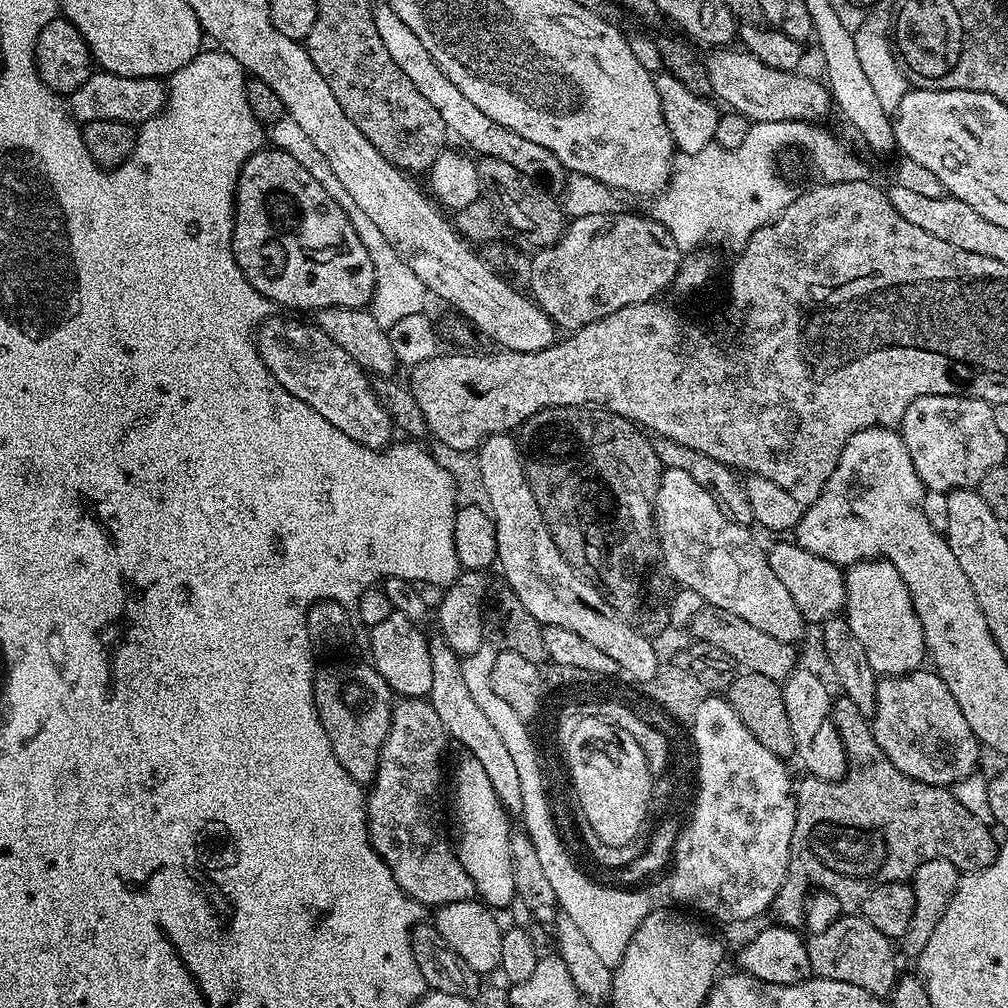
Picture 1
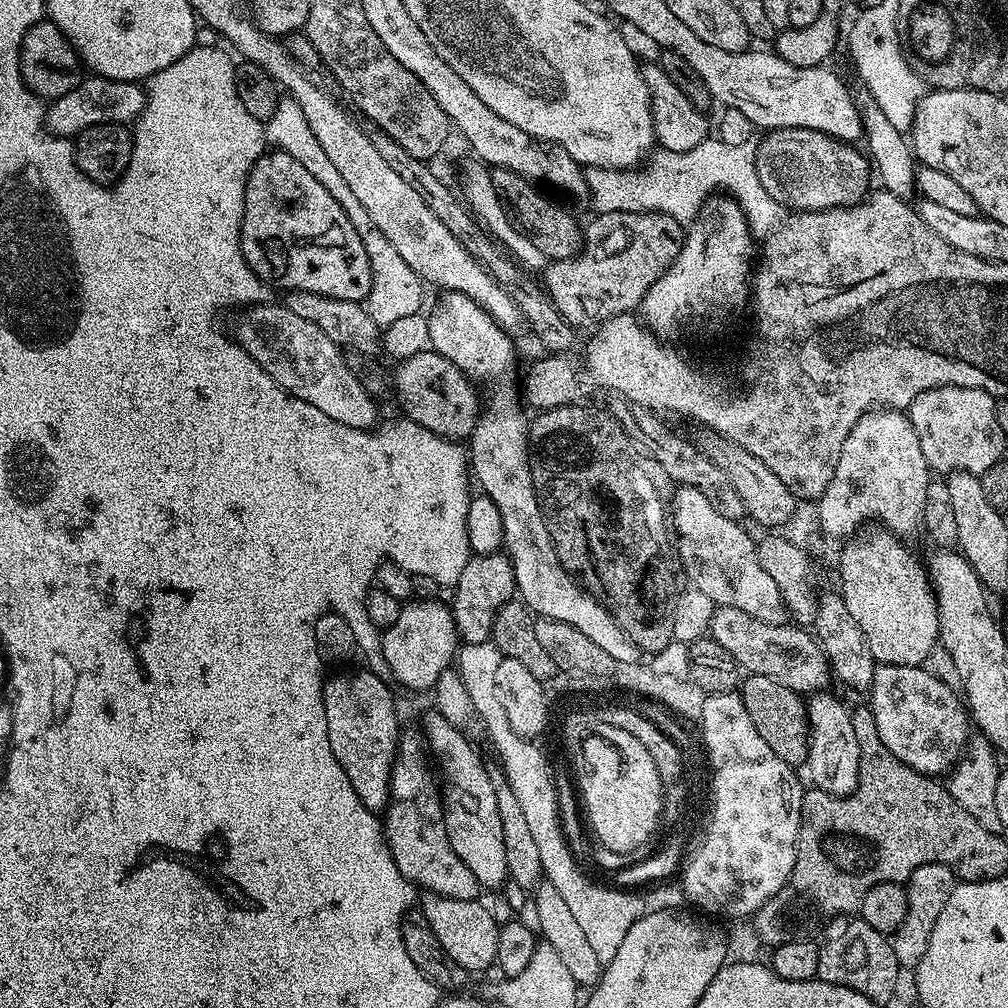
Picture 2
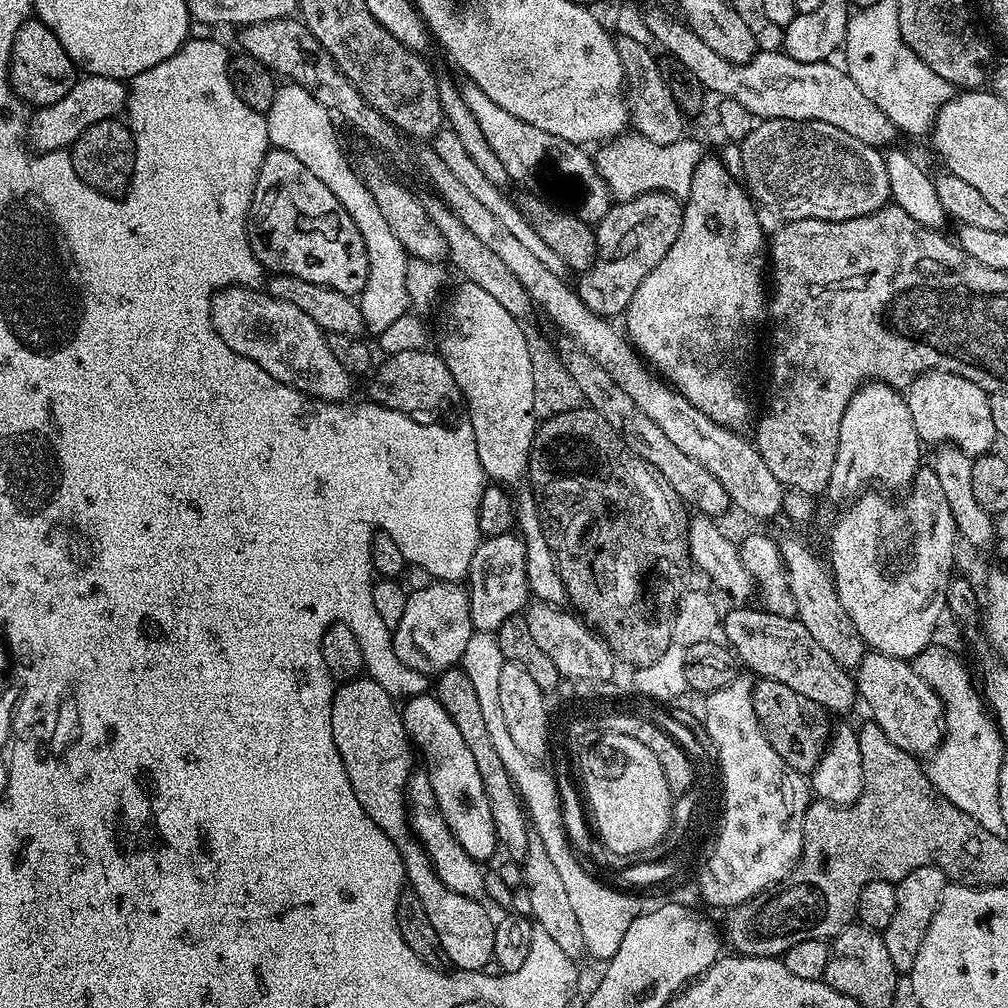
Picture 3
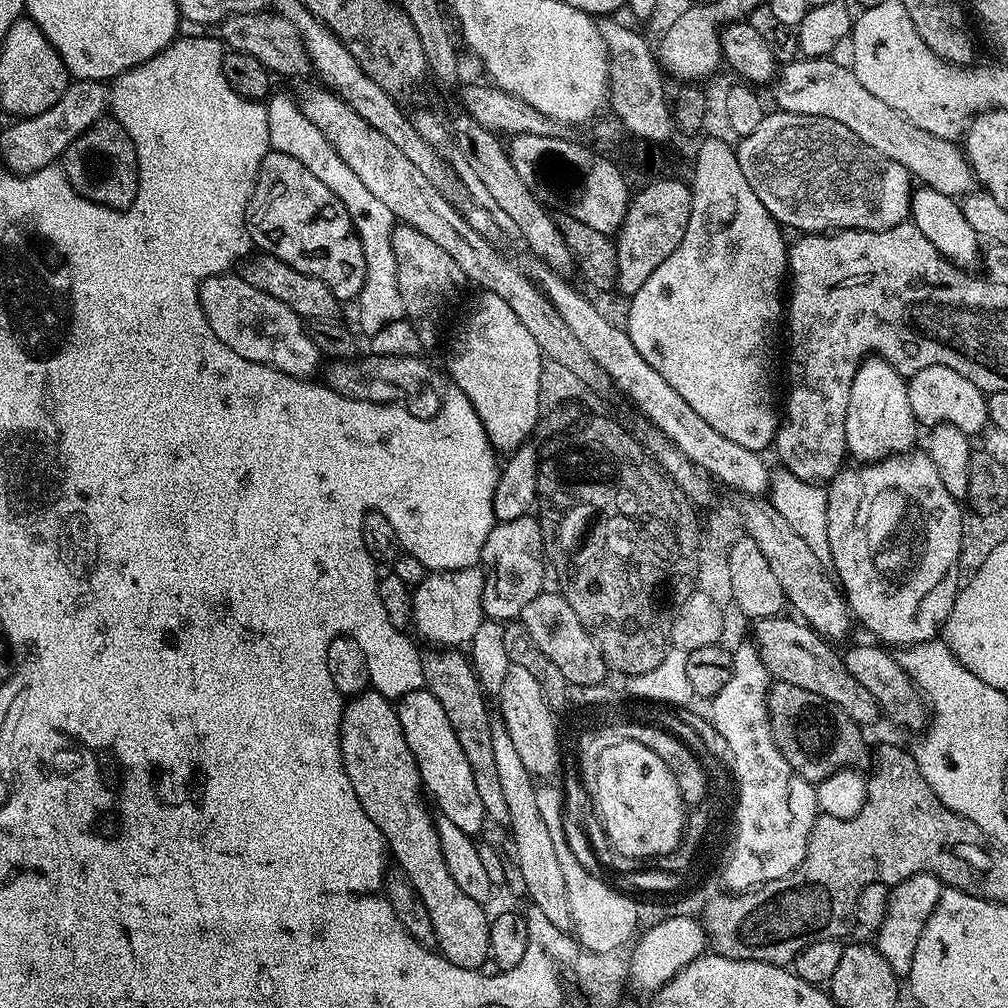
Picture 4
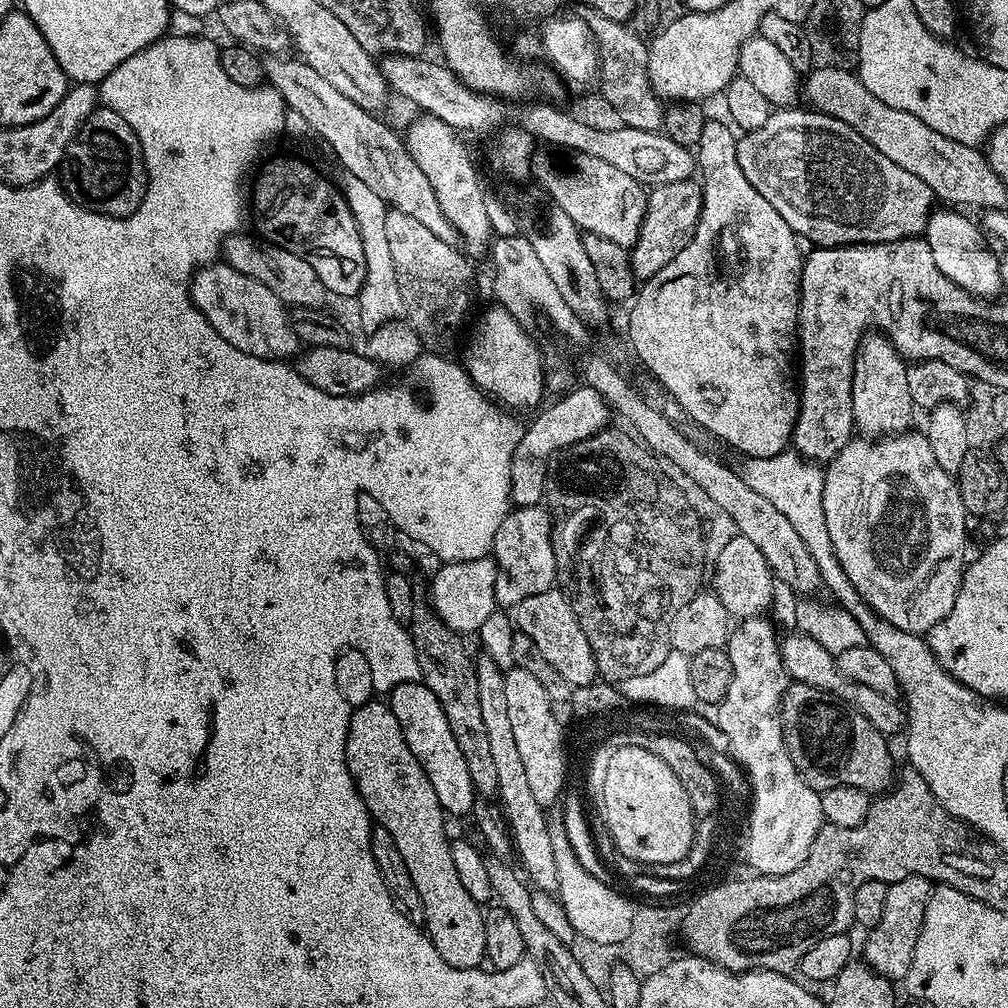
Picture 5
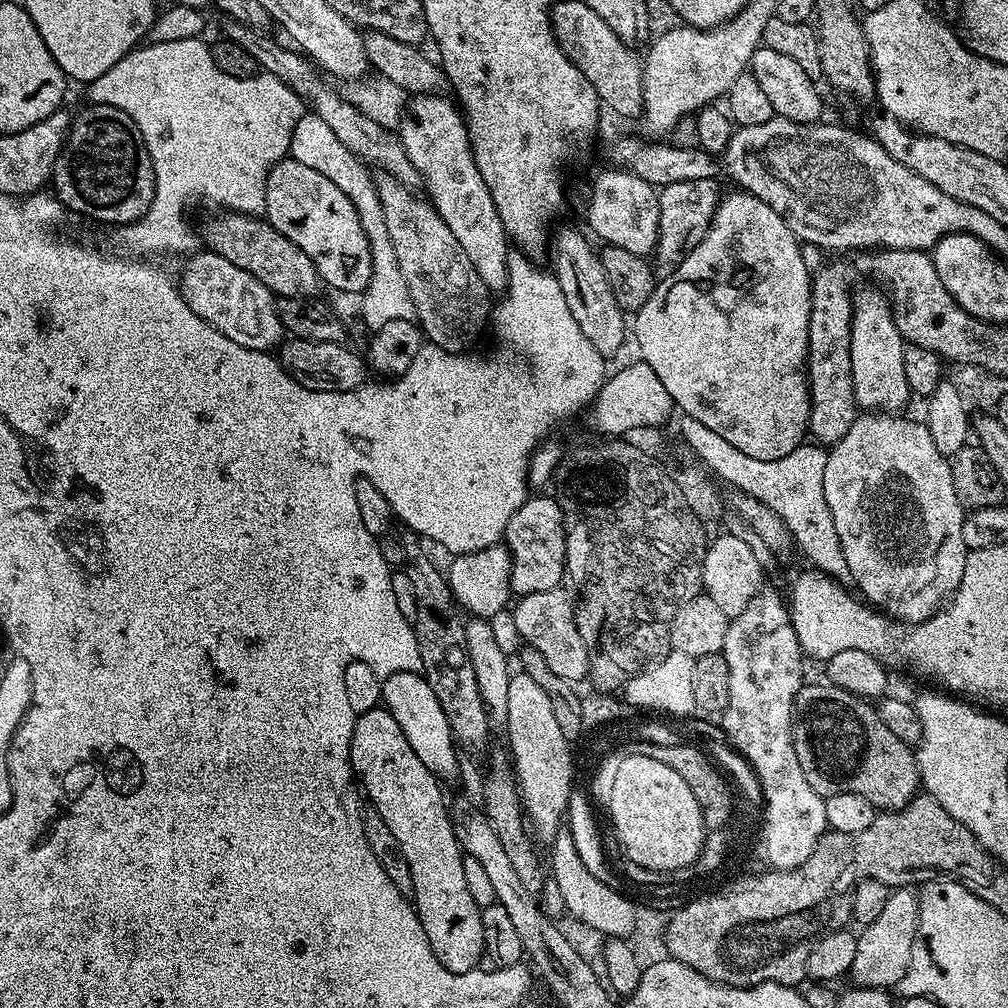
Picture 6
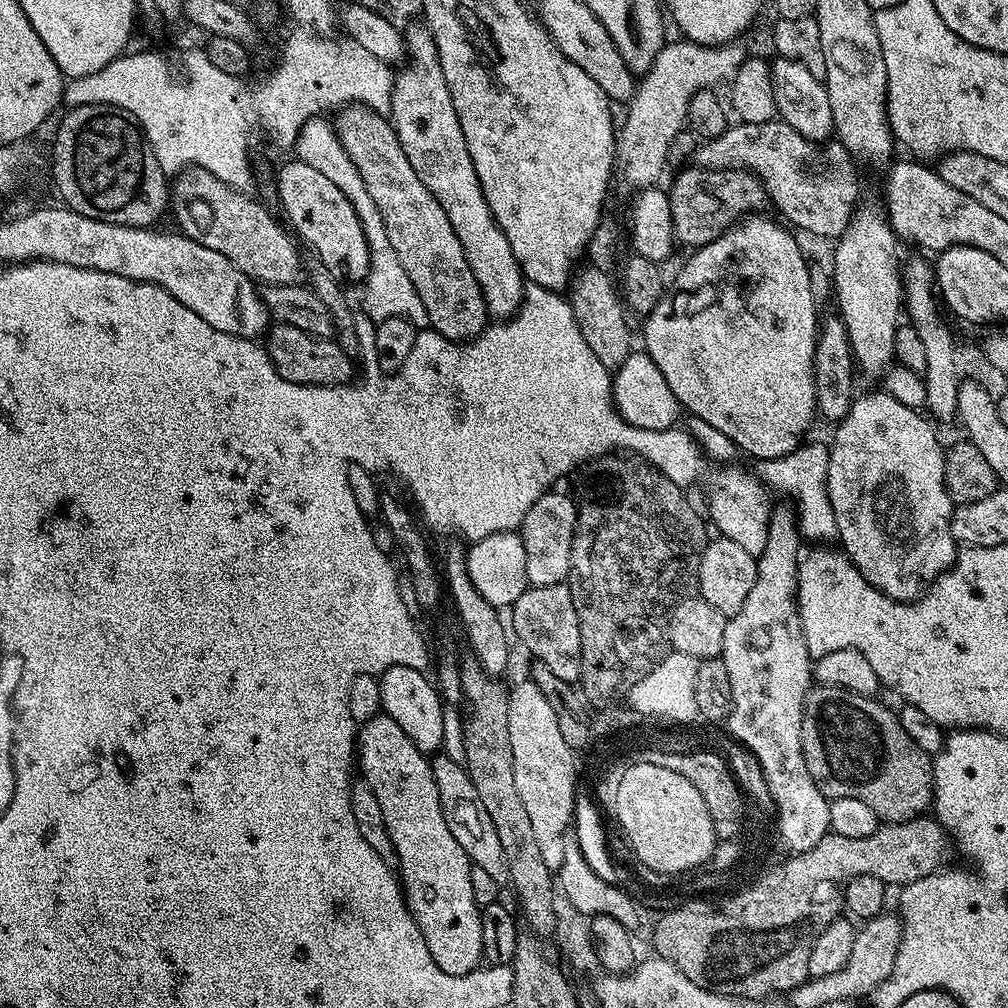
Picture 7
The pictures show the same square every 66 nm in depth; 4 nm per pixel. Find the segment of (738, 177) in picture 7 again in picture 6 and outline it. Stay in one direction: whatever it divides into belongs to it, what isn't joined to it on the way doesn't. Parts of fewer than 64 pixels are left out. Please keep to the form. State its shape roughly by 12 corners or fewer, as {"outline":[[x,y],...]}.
{"outline":[[715,179],[659,189],[654,256],[679,264],[722,199]]}

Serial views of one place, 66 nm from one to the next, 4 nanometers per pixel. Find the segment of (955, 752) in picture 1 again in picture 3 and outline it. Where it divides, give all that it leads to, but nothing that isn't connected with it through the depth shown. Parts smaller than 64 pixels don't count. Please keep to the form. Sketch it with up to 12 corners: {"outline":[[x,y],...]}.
{"outline":[[868,650],[859,699],[894,746],[931,757],[944,707],[909,661]]}

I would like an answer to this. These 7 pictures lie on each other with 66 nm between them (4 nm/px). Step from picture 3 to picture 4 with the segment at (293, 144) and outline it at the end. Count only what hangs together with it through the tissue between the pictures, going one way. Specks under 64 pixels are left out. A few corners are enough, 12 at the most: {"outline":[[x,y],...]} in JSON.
{"outline":[[293,97],[266,104],[269,149],[346,206],[362,242],[361,333],[405,319],[389,208]]}

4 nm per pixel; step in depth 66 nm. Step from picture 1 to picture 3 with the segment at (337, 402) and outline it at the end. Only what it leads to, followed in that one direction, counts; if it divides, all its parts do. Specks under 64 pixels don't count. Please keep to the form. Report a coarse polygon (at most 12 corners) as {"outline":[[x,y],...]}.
{"outline":[[252,286],[210,301],[212,329],[270,378],[347,401],[350,373],[298,306]]}

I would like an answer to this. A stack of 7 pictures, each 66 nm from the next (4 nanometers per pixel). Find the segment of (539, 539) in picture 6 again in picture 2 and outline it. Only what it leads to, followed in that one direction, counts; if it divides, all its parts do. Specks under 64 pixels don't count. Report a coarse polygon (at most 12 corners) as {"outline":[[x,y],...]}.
{"outline":[[500,550],[469,555],[450,599],[464,644],[491,640],[494,614],[517,595]]}

